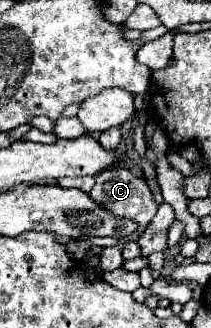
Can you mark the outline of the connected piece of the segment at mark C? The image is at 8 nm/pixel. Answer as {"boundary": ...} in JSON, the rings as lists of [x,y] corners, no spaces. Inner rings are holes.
{"boundary":[[[127,168],[101,172],[89,196],[109,212],[129,218],[141,228],[147,228],[149,220],[153,220],[157,212],[157,204],[147,182]]]}

